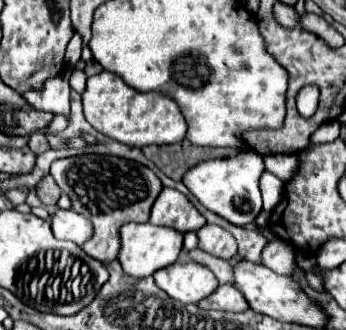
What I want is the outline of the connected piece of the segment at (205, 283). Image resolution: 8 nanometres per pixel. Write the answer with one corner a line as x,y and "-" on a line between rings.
175,262
163,270
157,270
153,278
161,290
183,304
197,304
199,300
211,296
219,286
215,274
197,262

